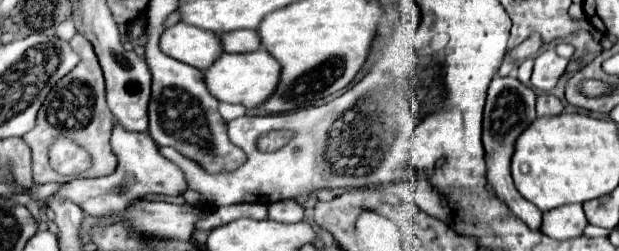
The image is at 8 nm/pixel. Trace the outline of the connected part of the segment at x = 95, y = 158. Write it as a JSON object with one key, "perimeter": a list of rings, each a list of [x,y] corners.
{"perimeter":[[[76,34],[70,40],[70,46],[80,54],[78,66],[50,90],[50,94],[46,96],[46,102],[40,106],[36,126],[22,136],[22,140],[32,150],[32,168],[34,168],[36,184],[68,180],[68,176],[60,176],[58,172],[54,172],[48,162],[48,150],[54,138],[70,138],[78,142],[78,146],[82,146],[92,156],[92,168],[86,170],[82,178],[108,176],[116,168],[116,156],[110,150],[110,132],[112,132],[114,116],[108,110],[104,100],[104,78],[102,78],[102,68],[98,66],[98,56],[94,54],[94,48],[90,46],[90,42],[86,42],[84,34]]]}

